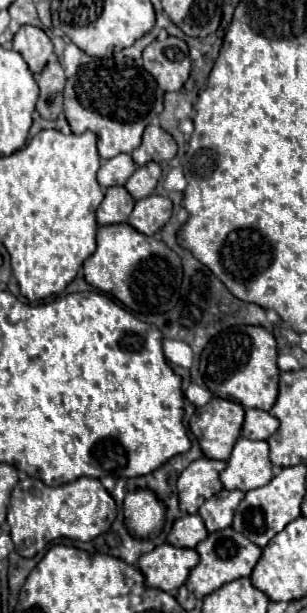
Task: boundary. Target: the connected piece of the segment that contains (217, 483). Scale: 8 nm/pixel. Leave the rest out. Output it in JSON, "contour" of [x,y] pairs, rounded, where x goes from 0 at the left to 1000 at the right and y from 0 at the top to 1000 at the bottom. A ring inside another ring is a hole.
{"contour":[[[648,747],[590,770],[577,783],[577,799],[596,835],[642,838],[642,829],[726,796],[713,773],[720,767],[733,767],[733,760],[739,757],[720,750]]]}

